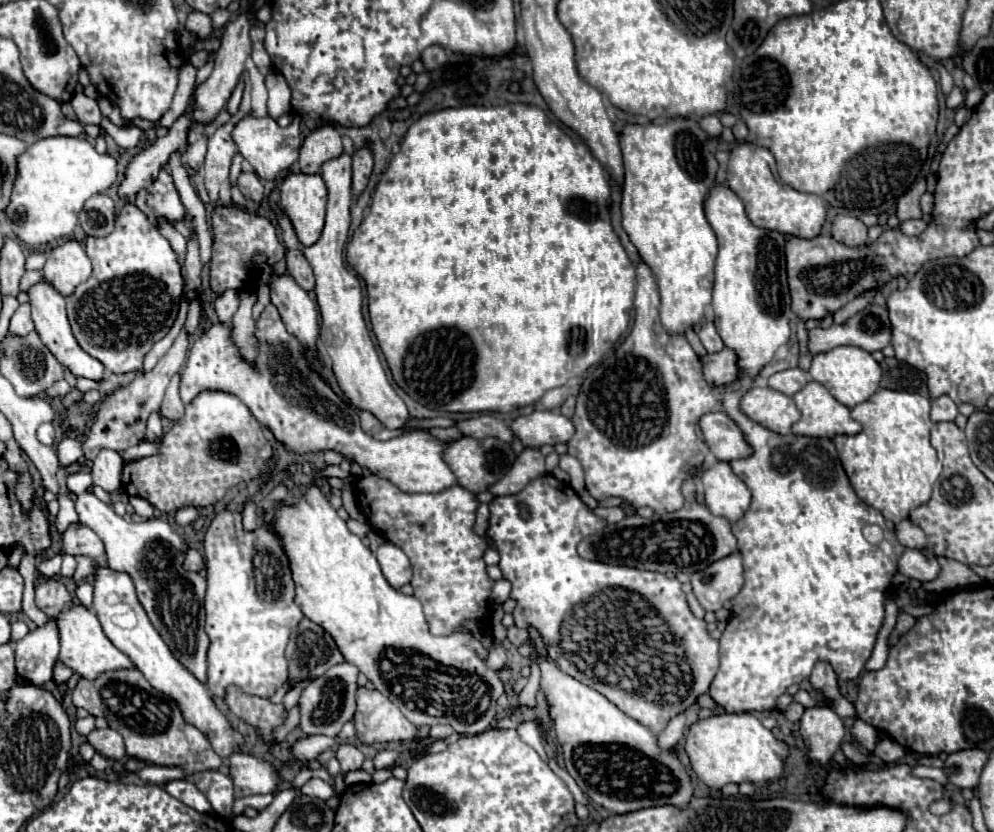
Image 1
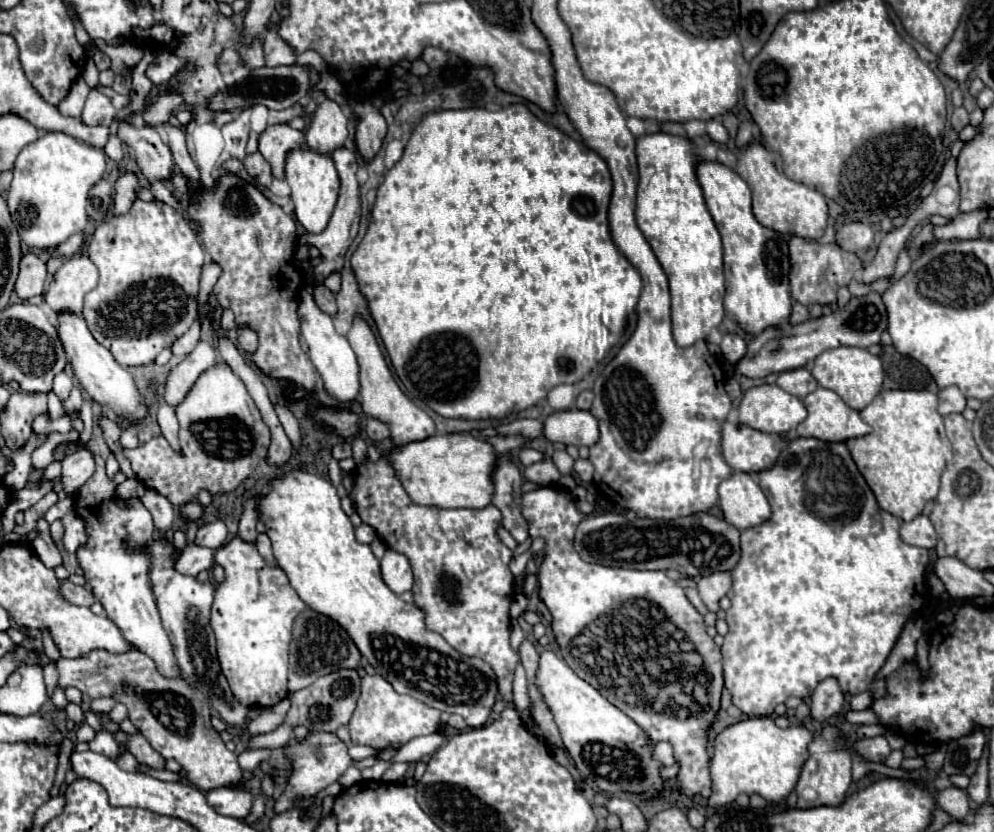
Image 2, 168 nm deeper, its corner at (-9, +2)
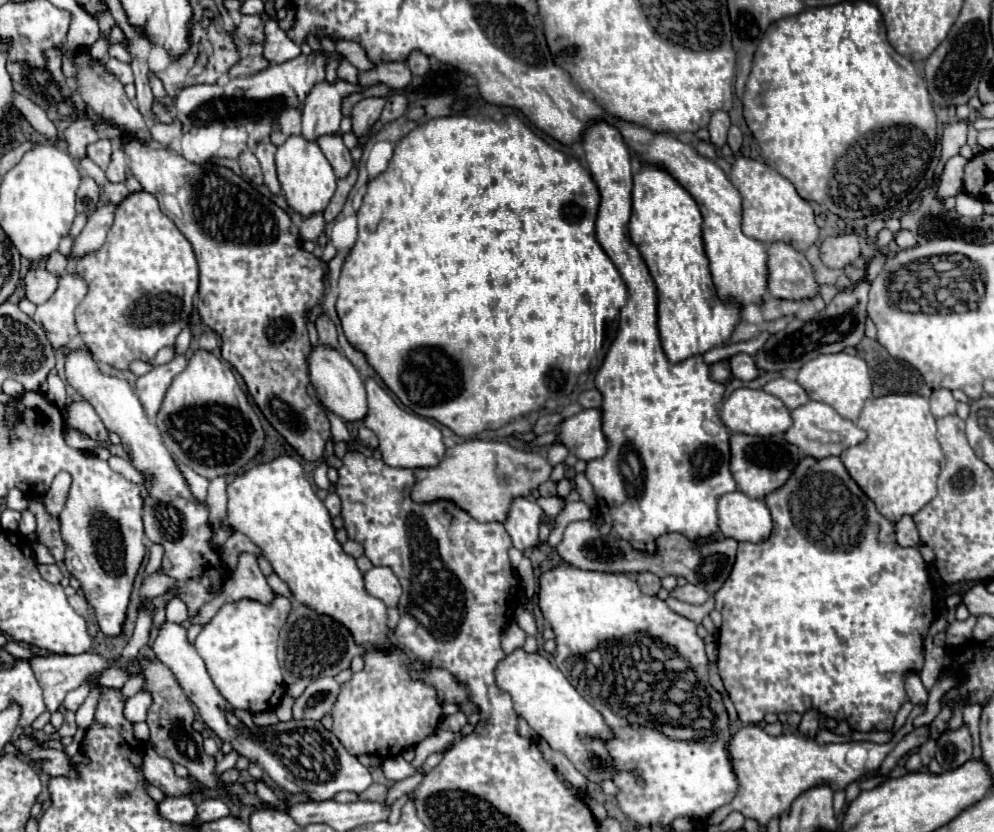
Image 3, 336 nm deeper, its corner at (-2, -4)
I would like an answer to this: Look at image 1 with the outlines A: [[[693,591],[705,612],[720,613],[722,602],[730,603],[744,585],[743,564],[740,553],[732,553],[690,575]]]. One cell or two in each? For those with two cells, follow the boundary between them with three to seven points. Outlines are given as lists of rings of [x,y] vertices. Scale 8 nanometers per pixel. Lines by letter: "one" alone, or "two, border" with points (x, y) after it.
A: one

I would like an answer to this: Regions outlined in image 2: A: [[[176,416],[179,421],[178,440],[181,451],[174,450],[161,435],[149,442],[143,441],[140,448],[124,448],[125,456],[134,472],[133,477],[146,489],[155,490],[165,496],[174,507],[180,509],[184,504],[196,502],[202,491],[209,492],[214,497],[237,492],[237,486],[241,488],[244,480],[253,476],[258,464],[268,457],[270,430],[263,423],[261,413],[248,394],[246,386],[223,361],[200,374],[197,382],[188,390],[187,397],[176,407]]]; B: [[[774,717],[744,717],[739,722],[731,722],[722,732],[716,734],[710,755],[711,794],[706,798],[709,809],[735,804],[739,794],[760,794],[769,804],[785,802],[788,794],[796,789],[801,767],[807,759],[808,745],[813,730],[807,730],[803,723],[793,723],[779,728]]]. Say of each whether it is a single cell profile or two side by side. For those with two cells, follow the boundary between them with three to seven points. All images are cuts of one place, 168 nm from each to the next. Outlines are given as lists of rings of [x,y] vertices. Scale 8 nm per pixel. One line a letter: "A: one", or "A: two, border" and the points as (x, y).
A: one
B: one

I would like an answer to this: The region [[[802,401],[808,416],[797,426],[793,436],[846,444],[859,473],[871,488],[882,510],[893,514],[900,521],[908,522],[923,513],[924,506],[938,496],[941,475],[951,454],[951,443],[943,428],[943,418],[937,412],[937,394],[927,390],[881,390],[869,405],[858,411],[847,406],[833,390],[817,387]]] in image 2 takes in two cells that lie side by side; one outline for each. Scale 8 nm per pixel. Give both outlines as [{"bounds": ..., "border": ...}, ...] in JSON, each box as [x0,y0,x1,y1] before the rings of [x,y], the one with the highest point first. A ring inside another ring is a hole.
[{"bounds":[793,387,872,442],"border":[[[817,387],[814,392],[802,398],[803,405],[807,409],[808,416],[794,430],[793,436],[810,437],[824,442],[843,442],[849,438],[865,436],[872,432],[871,426],[866,424],[858,410],[847,406],[841,397],[828,388]]]},{"bounds":[844,390,951,521],"border":[[[881,390],[859,414],[872,432],[849,438],[844,444],[880,508],[900,521],[913,520],[938,496],[941,475],[951,454],[943,418],[937,412],[937,394],[927,390]]]}]

